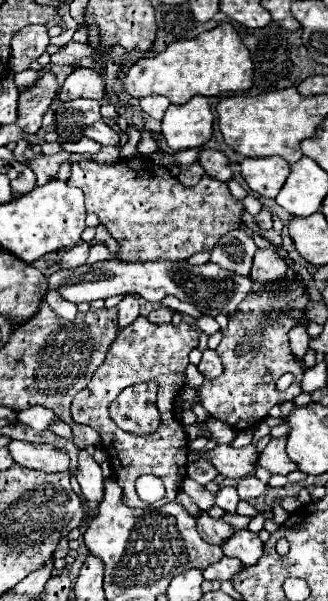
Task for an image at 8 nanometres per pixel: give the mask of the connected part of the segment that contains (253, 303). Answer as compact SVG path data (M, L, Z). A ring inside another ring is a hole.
M298 279L296 283L276 283L268 285L258 293L250 293L240 309L232 313L228 327L222 331L224 339L218 345L216 353L222 359L224 373L216 379L204 379L204 383L198 389L202 407L210 413L210 417L216 417L230 427L238 427L238 431L252 429L258 421L262 421L268 411L284 401L292 401L302 391L302 367L296 361L294 353L288 345L288 331L296 325L296 319L300 321L304 317L304 307L308 303L308 295L304 293L304 283ZM270 373L272 383L264 385L262 375ZM292 373L294 381L286 391L276 389L276 381L284 375Z

